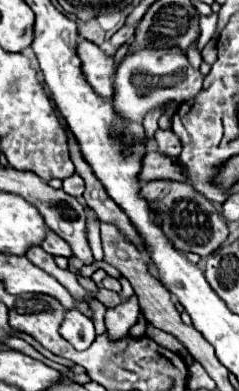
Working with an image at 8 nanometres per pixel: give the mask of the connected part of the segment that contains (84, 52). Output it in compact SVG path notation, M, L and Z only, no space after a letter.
M90 40L78 42L78 58L82 62L82 74L86 82L94 88L94 92L104 98L110 98L114 92L114 62L100 50L100 46Z

